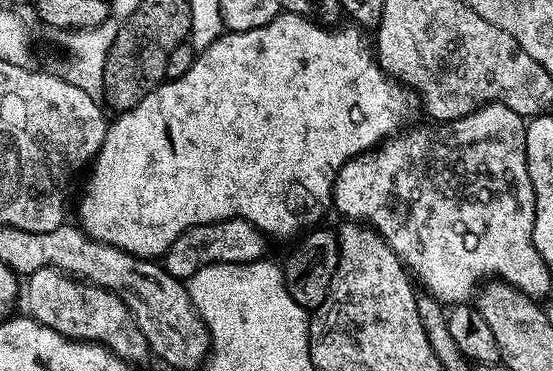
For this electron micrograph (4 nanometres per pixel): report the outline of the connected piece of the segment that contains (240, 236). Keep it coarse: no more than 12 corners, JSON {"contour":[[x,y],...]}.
{"contour":[[241,217],[182,231],[164,252],[170,275],[250,263],[265,234]]}

